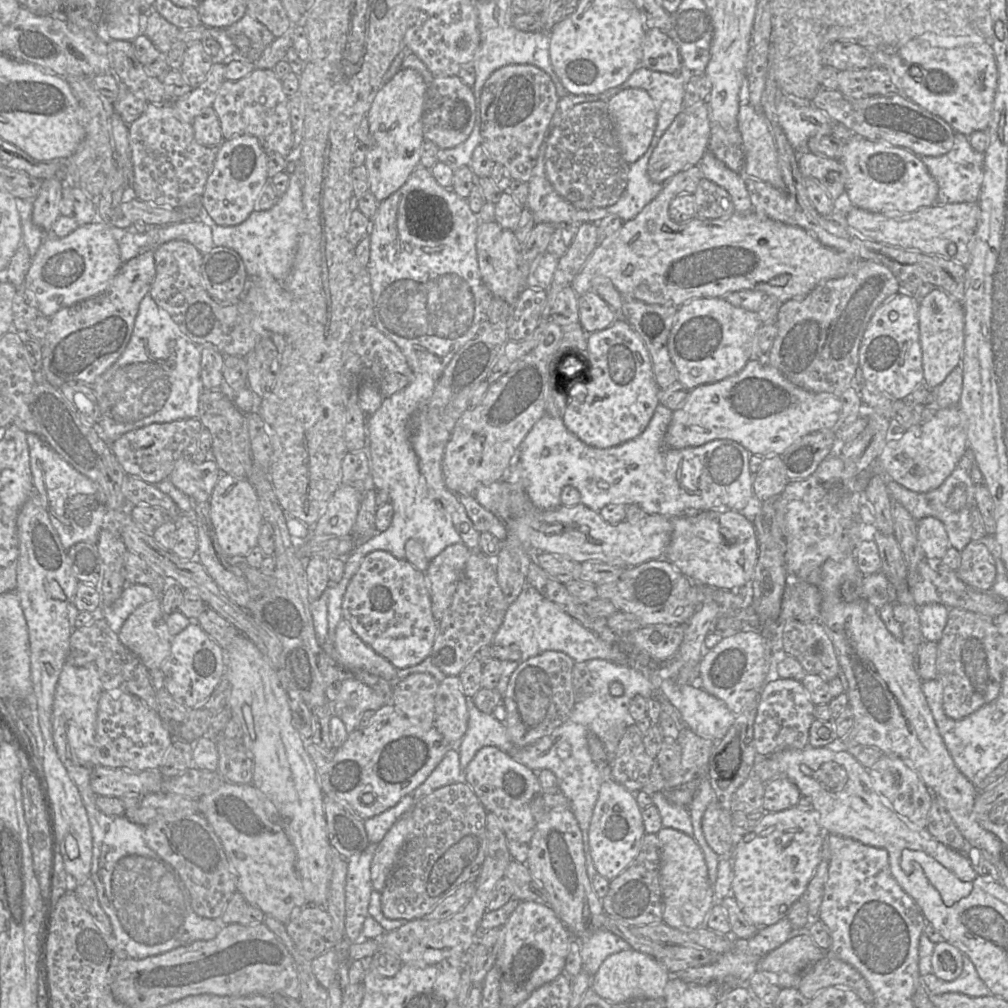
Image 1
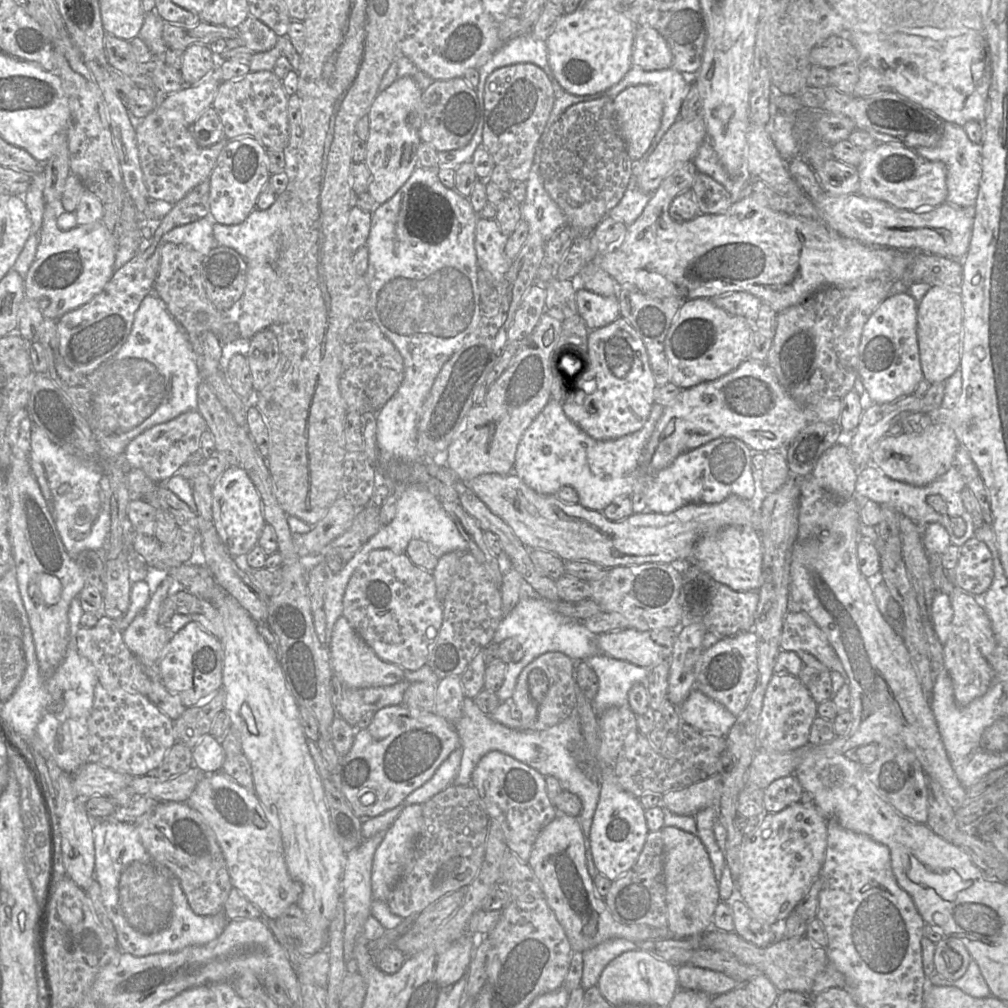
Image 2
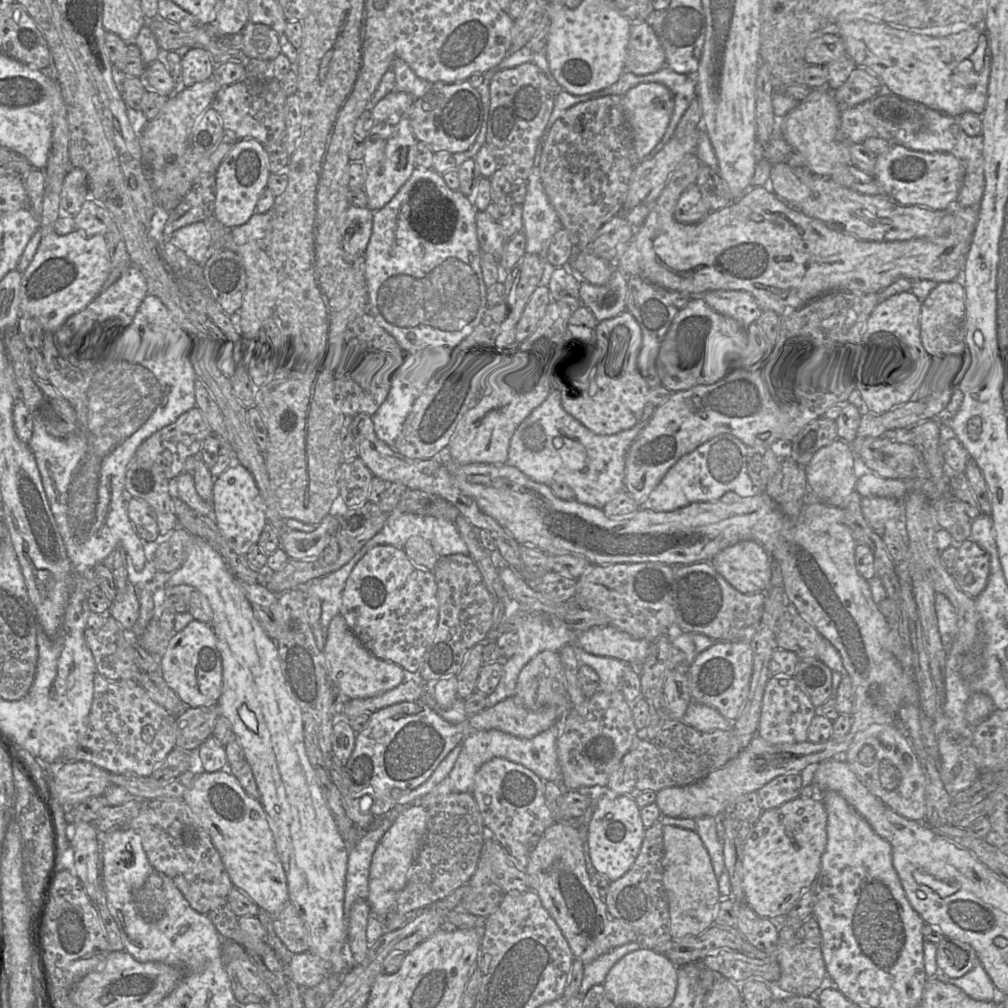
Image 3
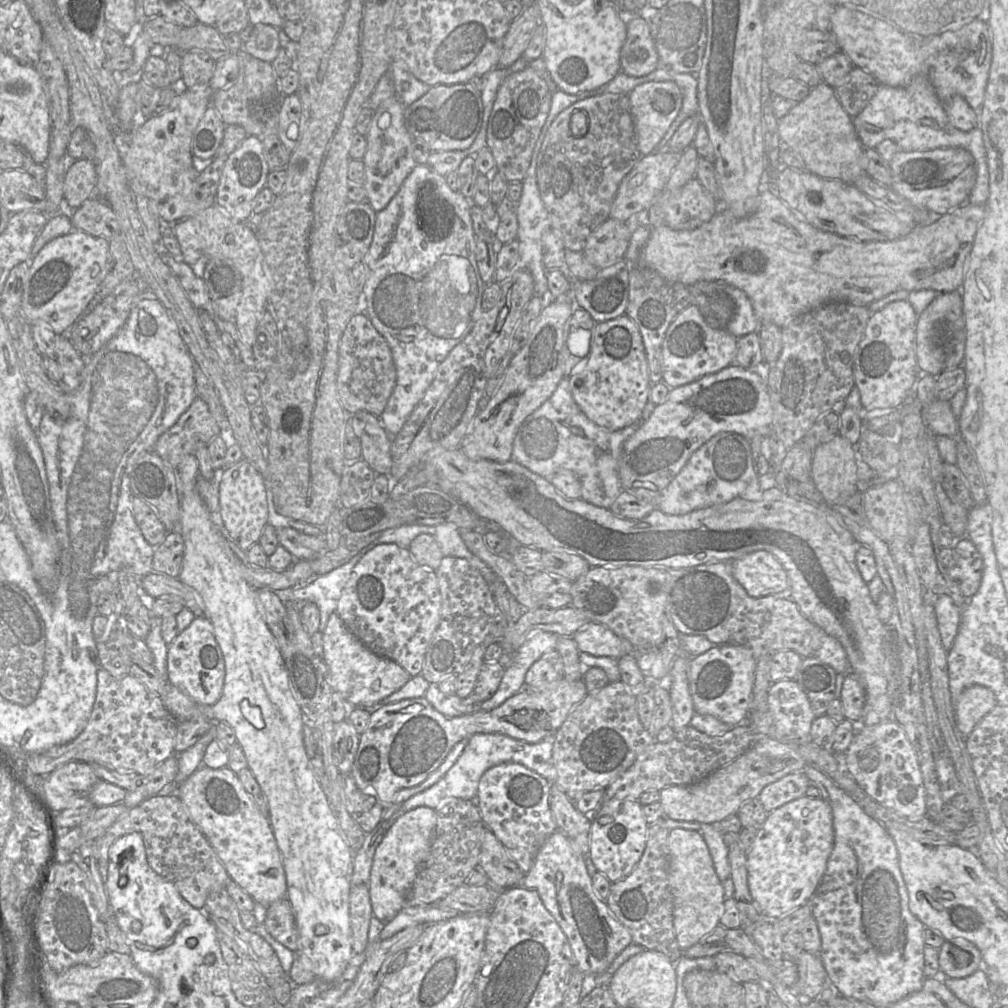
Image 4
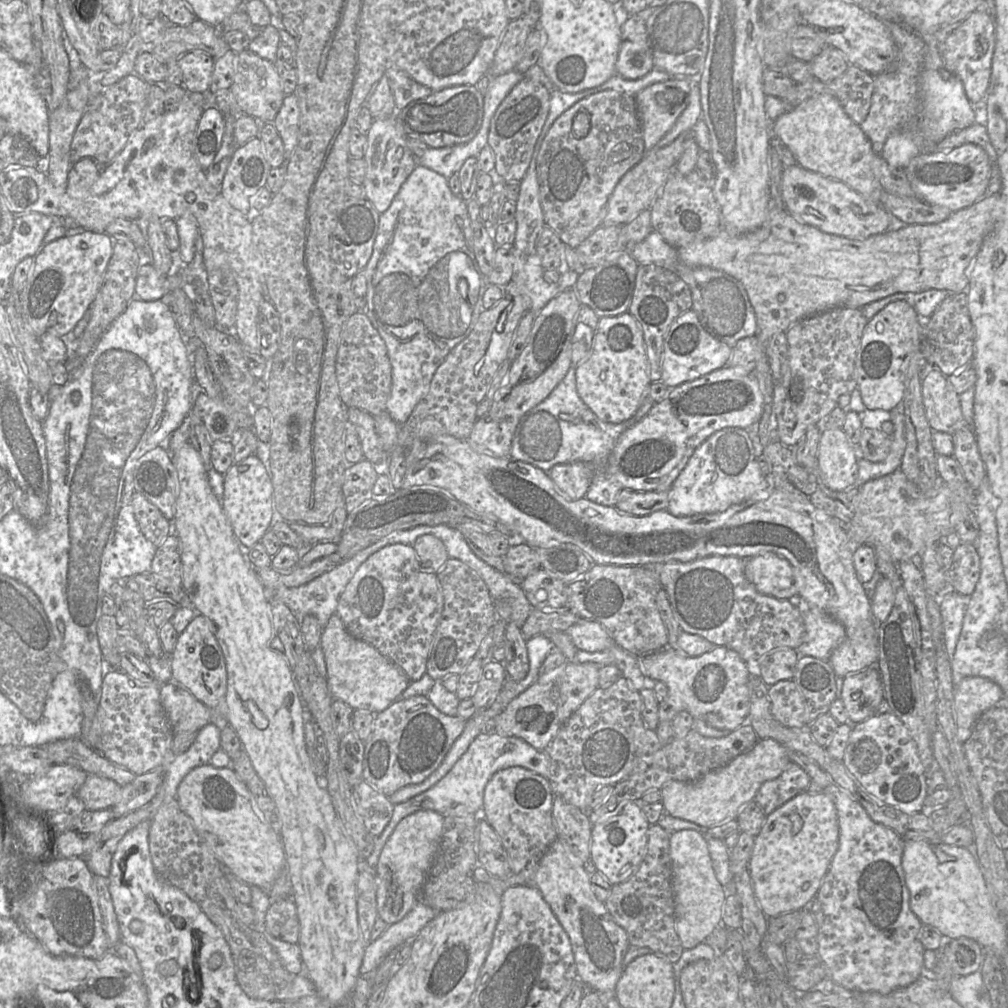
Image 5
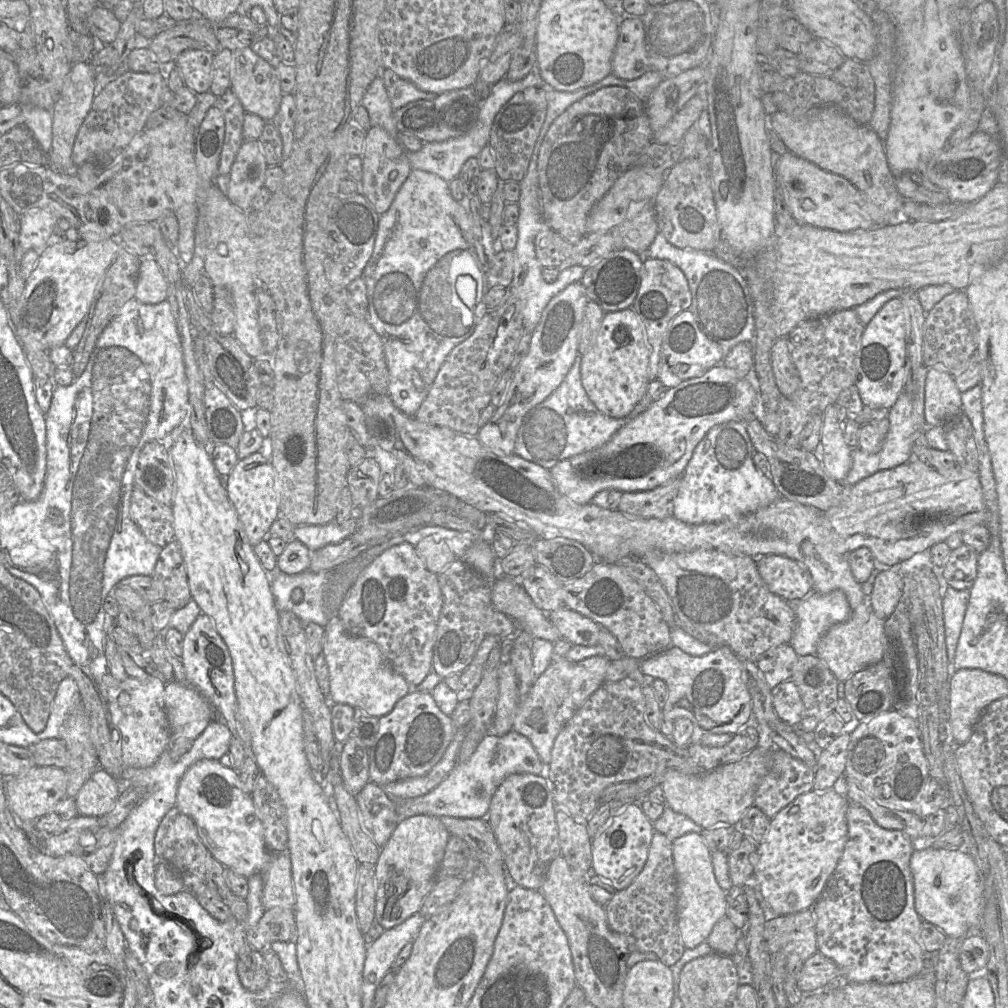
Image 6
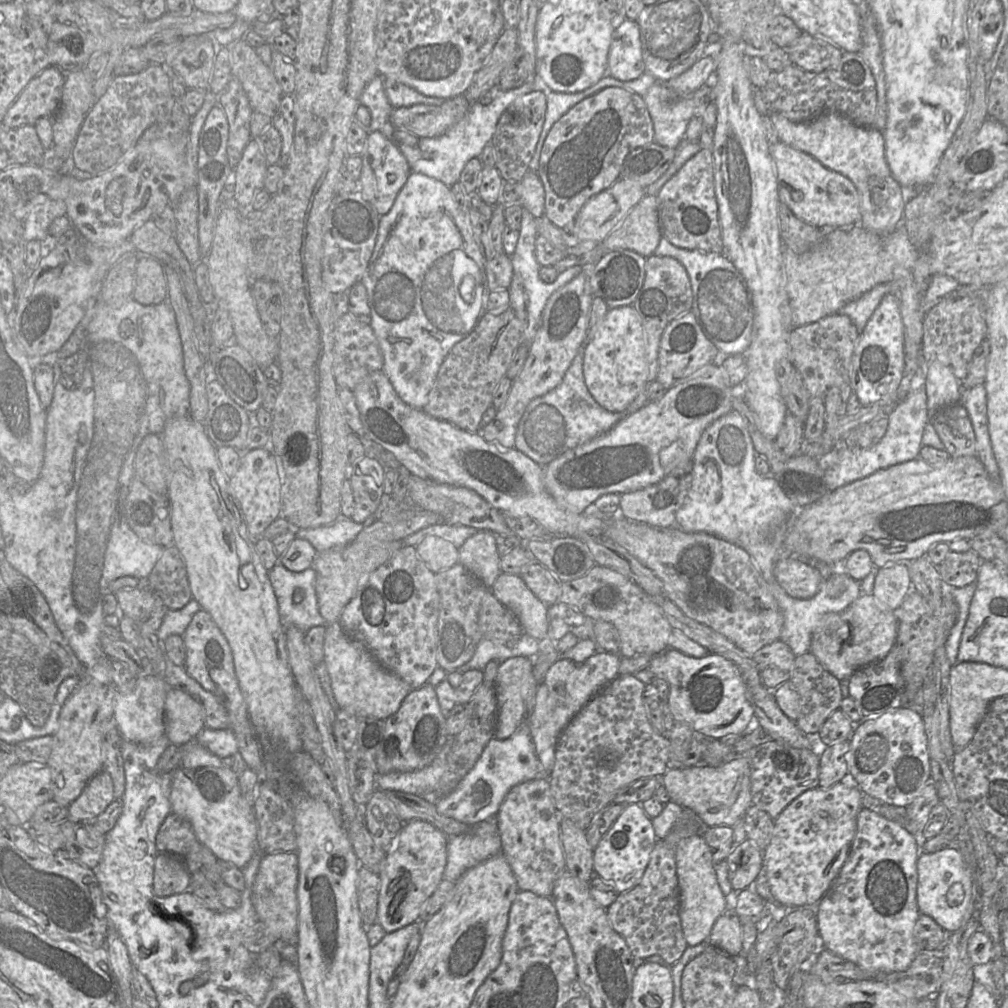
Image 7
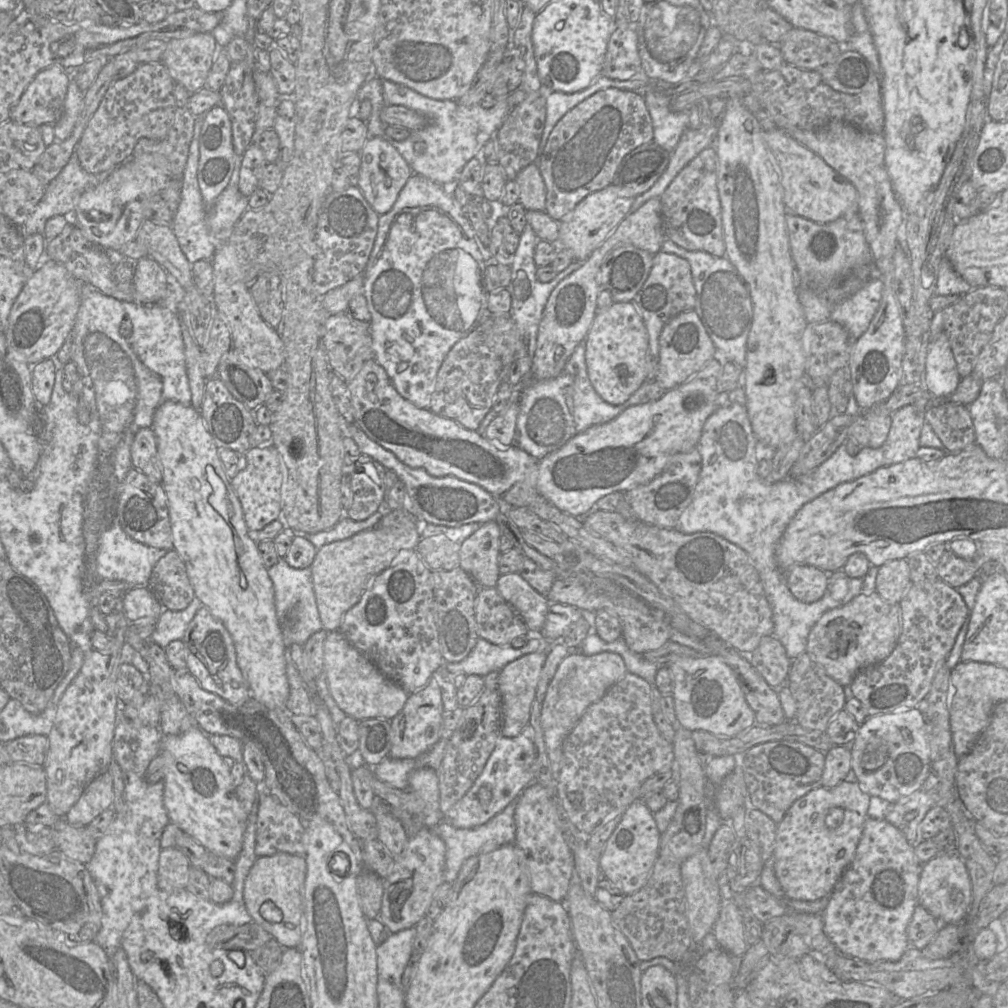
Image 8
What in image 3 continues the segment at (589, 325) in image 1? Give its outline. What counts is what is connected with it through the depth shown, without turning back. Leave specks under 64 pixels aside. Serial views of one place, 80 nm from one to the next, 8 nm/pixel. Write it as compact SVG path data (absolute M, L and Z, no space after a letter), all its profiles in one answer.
M613 269L609 281L602 286L581 282L579 297L594 318L594 326L600 326L618 315L626 307L627 276Z

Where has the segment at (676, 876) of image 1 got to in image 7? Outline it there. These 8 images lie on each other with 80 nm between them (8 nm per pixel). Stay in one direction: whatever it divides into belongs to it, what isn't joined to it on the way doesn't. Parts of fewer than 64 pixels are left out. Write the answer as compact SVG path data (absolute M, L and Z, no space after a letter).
M702 835L682 839L676 846L675 856L682 930L688 946L695 946L708 940L714 923L728 908L727 900L718 884L712 854Z

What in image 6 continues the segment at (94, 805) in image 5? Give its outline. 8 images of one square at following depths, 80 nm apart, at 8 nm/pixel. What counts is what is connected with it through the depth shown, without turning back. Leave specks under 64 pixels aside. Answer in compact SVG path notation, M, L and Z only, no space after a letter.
M98 768L75 797L79 815L102 817L111 811L119 795L119 781Z

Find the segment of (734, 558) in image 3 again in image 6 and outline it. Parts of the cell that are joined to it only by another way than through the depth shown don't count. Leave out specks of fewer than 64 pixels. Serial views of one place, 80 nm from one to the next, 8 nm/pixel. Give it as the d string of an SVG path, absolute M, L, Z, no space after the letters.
M764 555L756 560L768 589L785 601L800 601L813 592L811 576L801 563L782 555Z

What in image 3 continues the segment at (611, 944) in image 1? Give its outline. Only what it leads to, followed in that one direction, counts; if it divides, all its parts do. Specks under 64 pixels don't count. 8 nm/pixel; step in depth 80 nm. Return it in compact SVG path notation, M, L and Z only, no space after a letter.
M631 942L610 950L591 963L584 965L584 973L580 986L580 995L585 995L594 985L603 984L611 968L625 955L637 951L641 944Z

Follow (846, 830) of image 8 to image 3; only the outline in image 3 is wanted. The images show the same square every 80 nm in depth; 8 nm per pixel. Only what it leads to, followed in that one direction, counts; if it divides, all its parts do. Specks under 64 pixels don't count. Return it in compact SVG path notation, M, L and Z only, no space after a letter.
M794 798L778 808L764 810L755 823L753 830L743 844L743 889L745 891L745 899L747 905L760 917L775 920L775 924L779 924L779 920L785 918L796 905L802 894L807 889L812 889L813 884L820 872L822 855L827 844L827 812L824 803L817 798Z

